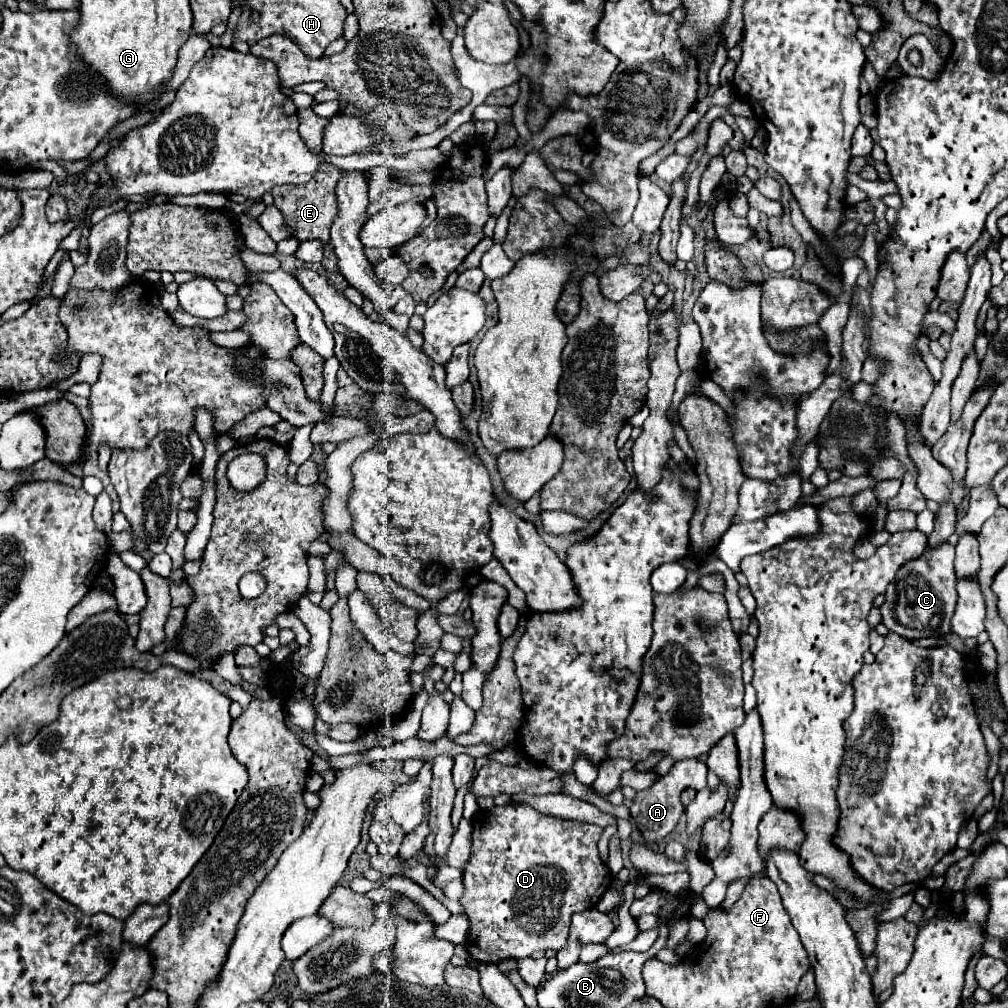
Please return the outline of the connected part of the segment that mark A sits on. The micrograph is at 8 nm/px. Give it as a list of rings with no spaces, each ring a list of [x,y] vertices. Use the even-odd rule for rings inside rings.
[[[688,758],[688,760],[676,762],[672,766],[672,770],[666,776],[660,776],[658,782],[650,790],[636,794],[636,800],[630,804],[630,816],[634,818],[636,826],[642,830],[646,840],[656,842],[674,830],[680,816],[684,814],[684,806],[680,802],[682,790],[686,790],[686,788],[702,790],[706,786],[706,776],[708,776],[708,766],[704,762],[700,762],[698,758]]]

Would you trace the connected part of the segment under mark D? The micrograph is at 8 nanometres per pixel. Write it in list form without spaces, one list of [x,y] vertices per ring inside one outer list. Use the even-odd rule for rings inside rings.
[[[522,802],[478,810],[472,826],[472,858],[464,868],[464,896],[460,900],[470,920],[466,940],[470,956],[478,962],[500,962],[504,958],[526,958],[536,950],[560,950],[568,940],[572,914],[594,908],[610,888],[612,874],[598,856],[602,828],[546,816]]]

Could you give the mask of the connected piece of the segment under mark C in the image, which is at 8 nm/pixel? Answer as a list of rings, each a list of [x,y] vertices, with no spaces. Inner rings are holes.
[[[942,542],[926,548],[922,556],[908,560],[900,566],[894,582],[886,588],[886,602],[882,604],[882,624],[904,638],[918,640],[930,636],[942,636],[950,632],[950,618],[956,606],[956,570],[954,570],[954,546]]]

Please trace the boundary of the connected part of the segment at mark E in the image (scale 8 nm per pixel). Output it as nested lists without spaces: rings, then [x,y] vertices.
[[[320,162],[314,178],[310,182],[302,185],[281,185],[274,186],[272,196],[274,196],[274,206],[278,206],[278,210],[282,212],[288,228],[292,228],[292,236],[298,242],[306,242],[306,240],[320,240],[324,244],[324,260],[322,260],[322,268],[326,272],[332,274],[340,274],[338,270],[338,260],[334,254],[334,246],[330,242],[330,226],[334,224],[334,218],[338,216],[338,200],[336,200],[336,182],[340,178],[340,168],[328,164],[328,162]]]

